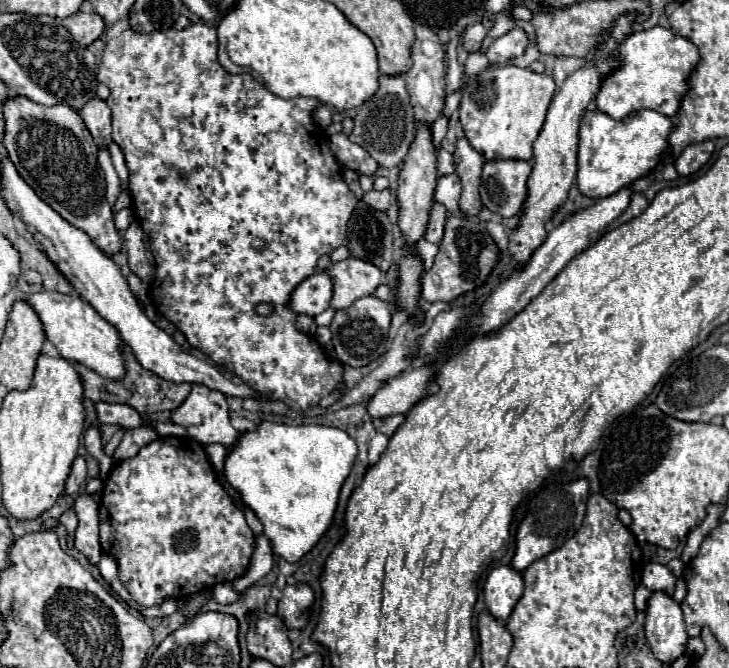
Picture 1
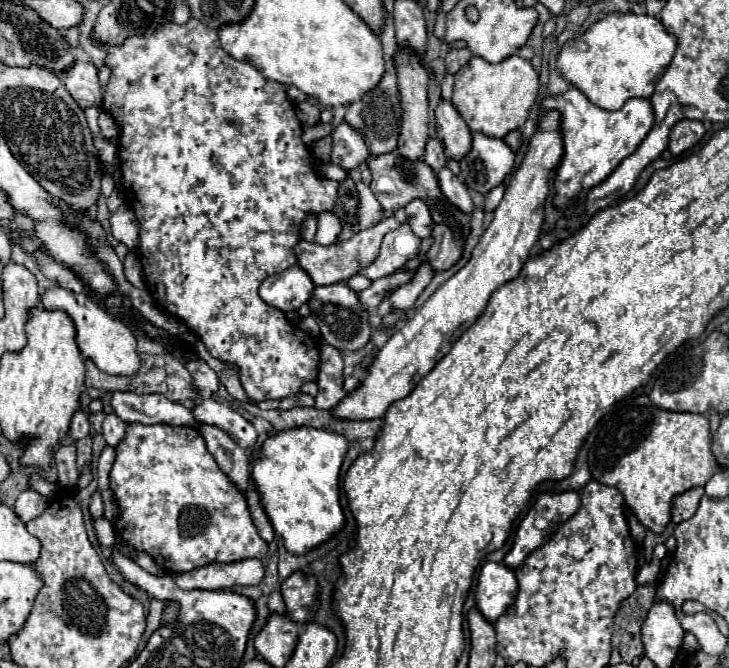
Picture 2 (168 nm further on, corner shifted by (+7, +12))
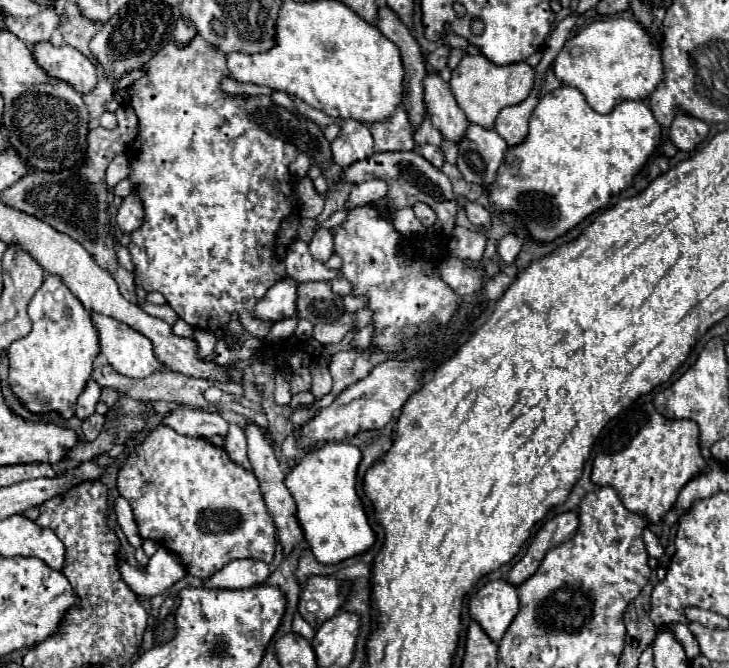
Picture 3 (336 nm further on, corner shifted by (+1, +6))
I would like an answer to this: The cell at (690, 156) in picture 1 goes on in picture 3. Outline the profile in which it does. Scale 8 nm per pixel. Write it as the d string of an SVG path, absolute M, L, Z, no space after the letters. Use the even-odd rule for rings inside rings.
M677 114L669 128L669 140L681 152L695 150L709 134L709 126L703 120L697 120L687 114Z

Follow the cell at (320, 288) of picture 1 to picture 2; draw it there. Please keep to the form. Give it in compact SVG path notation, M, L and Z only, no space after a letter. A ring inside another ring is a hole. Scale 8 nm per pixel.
M299 266L287 268L287 272L273 274L259 286L259 296L263 302L279 308L281 312L297 310L305 304L313 292L313 282L305 270Z

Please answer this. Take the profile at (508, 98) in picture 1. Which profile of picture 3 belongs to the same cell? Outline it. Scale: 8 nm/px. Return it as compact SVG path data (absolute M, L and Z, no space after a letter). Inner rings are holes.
M477 54L477 56L461 58L459 66L453 70L449 86L455 94L457 104L463 108L467 120L491 130L495 126L495 118L499 116L499 112L503 108L517 106L529 96L529 92L533 88L533 78L535 78L535 72L527 62L497 66L497 64L489 62L485 56Z

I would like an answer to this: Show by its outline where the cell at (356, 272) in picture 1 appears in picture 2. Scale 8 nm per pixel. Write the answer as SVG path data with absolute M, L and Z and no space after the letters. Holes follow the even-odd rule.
M387 216L385 220L381 220L377 226L355 234L351 240L341 242L341 244L331 244L331 246L319 246L315 242L307 242L307 240L299 240L299 244L295 244L295 256L297 256L297 266L303 268L309 278L313 280L315 286L327 286L327 284L335 284L335 282L345 282L351 276L363 272L379 254L379 246L383 236L389 230L399 228L401 222L395 216Z

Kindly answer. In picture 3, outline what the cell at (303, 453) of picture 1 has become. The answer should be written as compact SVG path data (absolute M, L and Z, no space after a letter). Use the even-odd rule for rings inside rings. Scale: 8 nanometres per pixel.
M327 442L309 450L285 476L285 486L297 506L303 538L321 564L337 564L365 552L375 542L375 532L355 492L361 450L349 442Z

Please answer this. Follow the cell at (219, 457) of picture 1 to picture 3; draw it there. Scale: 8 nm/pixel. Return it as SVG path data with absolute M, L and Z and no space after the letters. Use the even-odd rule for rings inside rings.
M231 424L229 426L229 432L225 434L225 444L223 444L223 450L227 452L227 456L239 464L241 468L245 470L251 470L251 462L247 458L247 442L245 442L245 434L243 434L243 428L237 426L237 424Z

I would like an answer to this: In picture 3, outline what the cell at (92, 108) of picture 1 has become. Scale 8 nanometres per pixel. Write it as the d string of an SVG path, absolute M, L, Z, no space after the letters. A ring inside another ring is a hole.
M41 42L35 46L35 58L47 74L61 78L81 94L89 94L97 86L97 66L71 46L55 48L49 42Z

